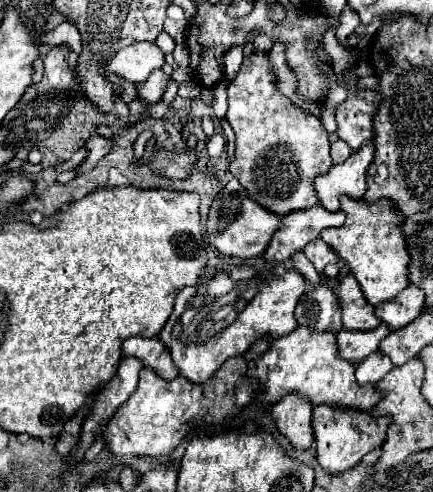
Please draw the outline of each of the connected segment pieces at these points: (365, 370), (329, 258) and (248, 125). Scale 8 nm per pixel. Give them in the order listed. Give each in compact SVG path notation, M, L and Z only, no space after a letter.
M374 352L372 356L368 356L368 360L362 360L358 366L356 366L356 382L360 386L364 384L376 384L380 382L390 370L392 370L392 362L388 360L388 356L380 354L380 352Z
M320 238L314 240L312 244L304 246L302 252L304 252L304 256L314 264L314 268L318 268L318 272L322 272L328 262L336 262L334 252L332 252L330 248L326 248L326 244L324 244Z
M254 52L246 56L240 72L228 84L228 112L226 120L234 128L236 134L236 160L230 164L230 172L244 184L248 194L264 208L272 208L272 212L280 212L280 216L292 210L304 210L308 206L318 204L312 182L318 174L324 174L332 166L330 158L330 140L324 130L320 118L296 108L276 86L276 74L270 64L268 52Z

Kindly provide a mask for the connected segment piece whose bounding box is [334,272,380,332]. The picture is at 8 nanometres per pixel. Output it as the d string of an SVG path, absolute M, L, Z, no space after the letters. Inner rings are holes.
M344 272L334 292L342 306L342 324L346 330L368 332L380 324L374 308L364 302L364 296L360 296L360 286L352 280L352 276L348 276L348 272Z

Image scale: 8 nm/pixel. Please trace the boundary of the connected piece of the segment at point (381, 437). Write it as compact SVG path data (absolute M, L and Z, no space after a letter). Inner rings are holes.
M314 408L312 428L316 440L316 460L328 474L340 474L356 466L368 452L386 442L390 416L372 418L370 412L332 412L332 408Z

